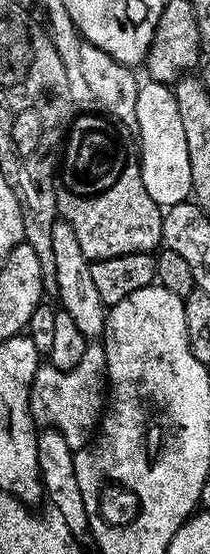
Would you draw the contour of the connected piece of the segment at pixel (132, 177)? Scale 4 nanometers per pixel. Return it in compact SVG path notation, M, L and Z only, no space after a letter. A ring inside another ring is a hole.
M131 160L127 163L119 180L115 180L111 188L91 198L68 192L58 193L57 209L60 217L69 222L71 228L75 228L79 248L83 248L83 252L91 260L153 252L162 245L163 210L155 204L155 200L151 200L151 196L147 196L147 188L143 188L140 161Z

